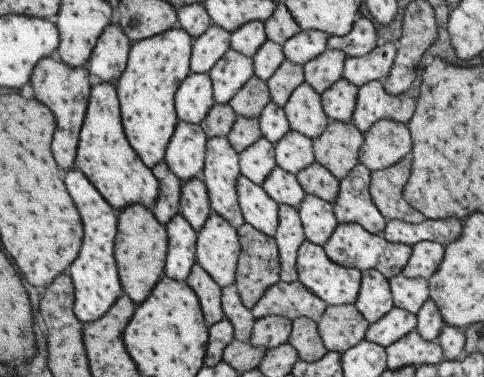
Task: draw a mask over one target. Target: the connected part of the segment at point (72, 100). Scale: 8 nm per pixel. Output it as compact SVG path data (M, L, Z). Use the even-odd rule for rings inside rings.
M44 57L33 68L31 82L36 98L54 112L58 122L58 128L52 140L54 158L60 164L60 168L70 170L76 160L76 146L79 144L79 135L87 112L93 79L84 67L74 68L62 62L56 62L54 58Z

